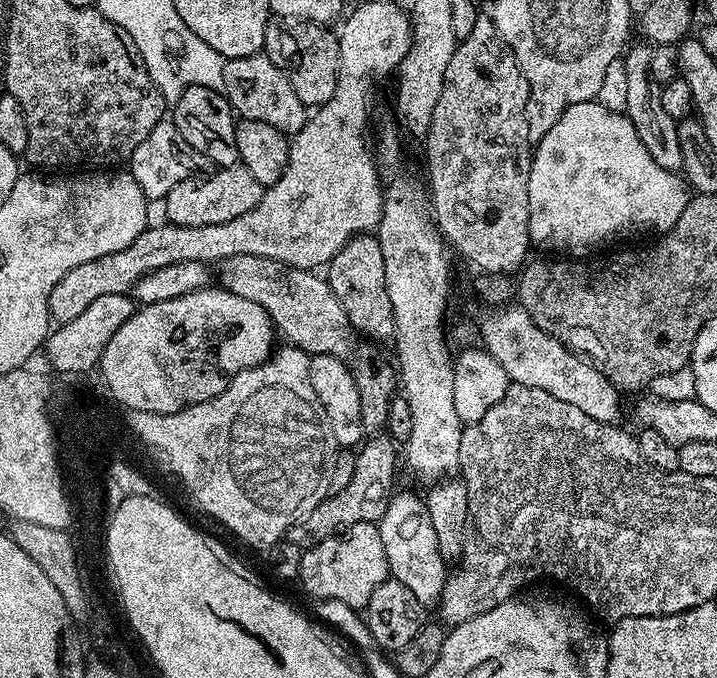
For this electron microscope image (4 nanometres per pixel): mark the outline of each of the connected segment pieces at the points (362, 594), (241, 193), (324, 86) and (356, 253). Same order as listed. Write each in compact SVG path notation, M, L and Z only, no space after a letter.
M358 522L358 526L350 526L340 535L326 538L305 551L298 584L316 600L337 599L362 610L370 602L370 594L389 576L386 546L382 546L379 527L370 522Z
M243 166L220 168L208 173L200 179L183 180L169 190L162 201L167 223L178 226L214 226L218 222L230 222L230 218L238 218L238 214L246 214L246 210L254 210L264 197L265 185L250 174Z
M283 18L269 19L266 26L263 55L288 73L288 81L290 86L294 86L294 94L298 94L303 104L312 110L330 102L336 89L340 69L340 42L335 31L328 31L332 30L323 24Z
M361 234L348 240L326 266L326 279L338 302L342 302L349 324L359 335L361 332L372 342L391 341L395 337L394 306L390 306L386 290L386 265L382 263L382 246L375 235Z

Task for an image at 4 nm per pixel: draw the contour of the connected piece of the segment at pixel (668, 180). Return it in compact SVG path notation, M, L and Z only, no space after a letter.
M596 100L578 102L570 106L560 115L558 122L550 126L550 130L535 145L532 153L532 169L530 170L530 226L528 233L532 239L532 244L541 244L544 248L557 248L560 254L584 254L587 248L592 248L595 244L600 244L603 240L608 240L611 236L616 236L619 232L656 232L652 234L663 234L668 232L678 222L682 210L686 210L690 199L690 188L687 183L677 173L666 170L650 158L650 150L642 146L642 138L638 138L638 130L628 121L627 115L615 107L600 104Z

